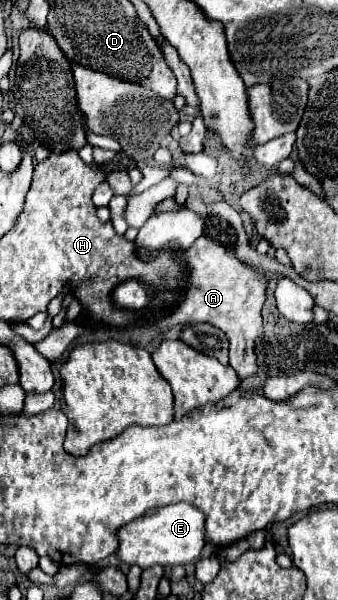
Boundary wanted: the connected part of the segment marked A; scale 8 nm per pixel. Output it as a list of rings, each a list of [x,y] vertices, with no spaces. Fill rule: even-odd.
[[[201,237],[185,251],[185,261],[189,265],[189,289],[183,299],[173,307],[171,313],[157,315],[147,323],[157,329],[167,329],[177,323],[211,323],[225,331],[229,339],[229,365],[237,371],[239,379],[247,379],[257,371],[257,359],[253,353],[255,339],[261,339],[261,307],[265,303],[267,277],[253,271],[249,265],[241,263],[237,257],[227,255],[225,247]]]

